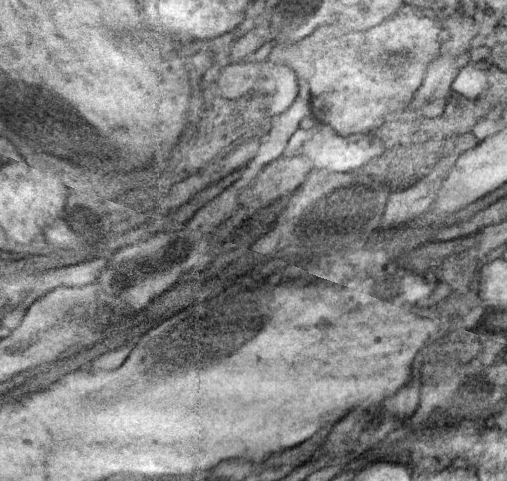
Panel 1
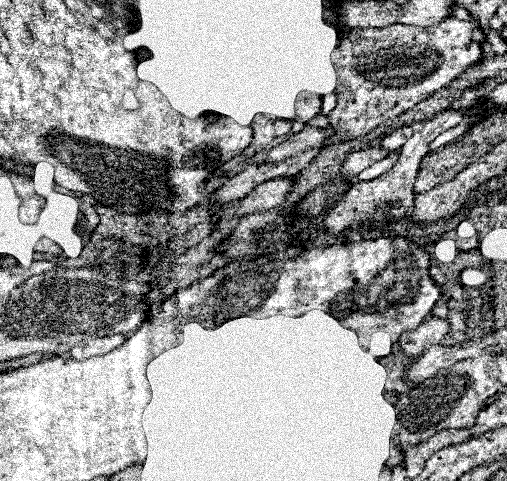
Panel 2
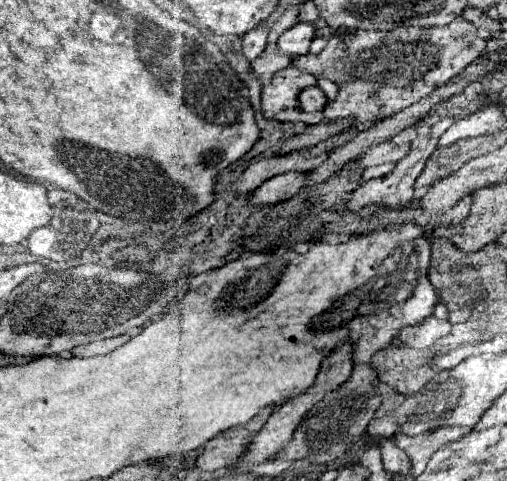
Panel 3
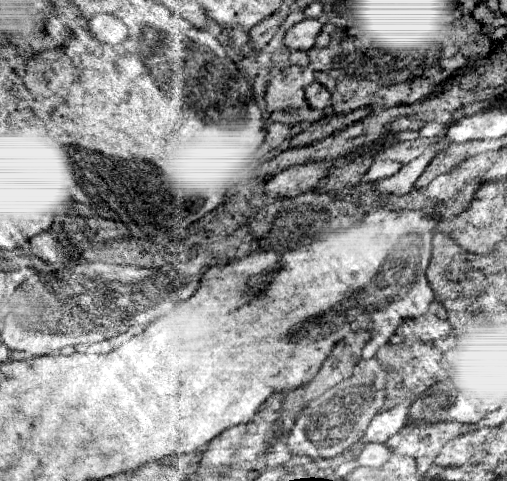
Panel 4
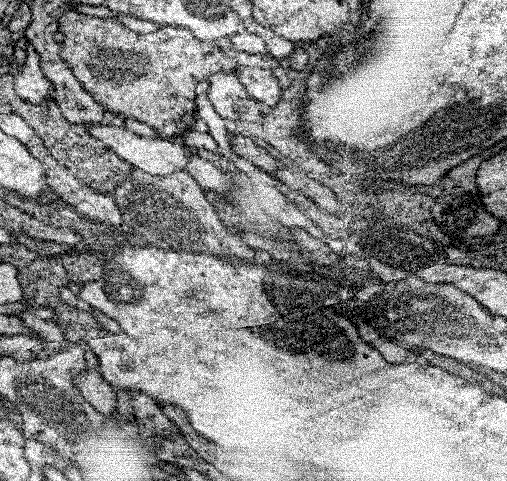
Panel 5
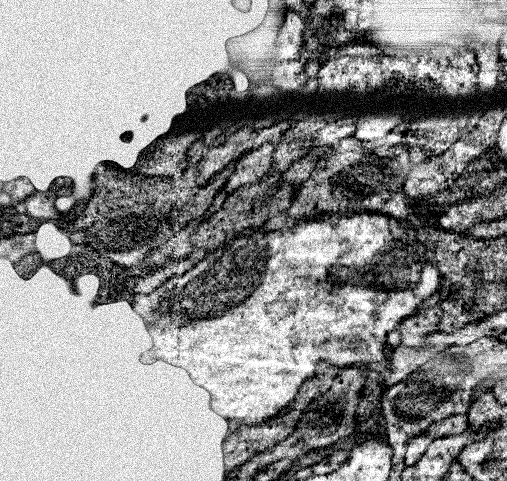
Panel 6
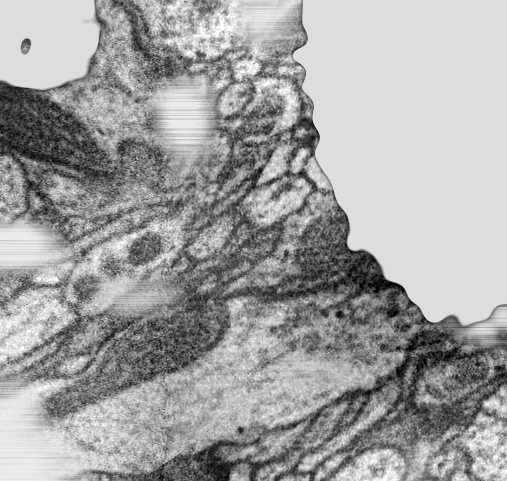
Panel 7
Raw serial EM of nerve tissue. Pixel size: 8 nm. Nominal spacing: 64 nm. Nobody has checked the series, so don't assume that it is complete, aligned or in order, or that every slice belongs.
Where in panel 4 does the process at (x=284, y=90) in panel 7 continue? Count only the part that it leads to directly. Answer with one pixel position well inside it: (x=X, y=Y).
(x=317, y=95)

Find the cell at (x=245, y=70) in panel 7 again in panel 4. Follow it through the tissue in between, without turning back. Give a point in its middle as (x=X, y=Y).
(x=302, y=38)

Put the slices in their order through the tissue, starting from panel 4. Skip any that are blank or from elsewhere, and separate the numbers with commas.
4, 3, 2, 6, 5, 1, 7

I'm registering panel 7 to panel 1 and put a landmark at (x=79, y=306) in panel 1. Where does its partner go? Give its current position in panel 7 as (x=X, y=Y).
(x=45, y=308)

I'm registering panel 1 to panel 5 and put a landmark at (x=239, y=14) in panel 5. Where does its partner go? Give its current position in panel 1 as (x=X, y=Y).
(x=266, y=11)

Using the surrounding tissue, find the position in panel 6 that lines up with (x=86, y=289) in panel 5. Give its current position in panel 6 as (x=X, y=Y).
(x=438, y=279)

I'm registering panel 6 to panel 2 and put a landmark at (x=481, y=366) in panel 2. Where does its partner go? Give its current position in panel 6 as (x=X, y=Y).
(x=480, y=352)

